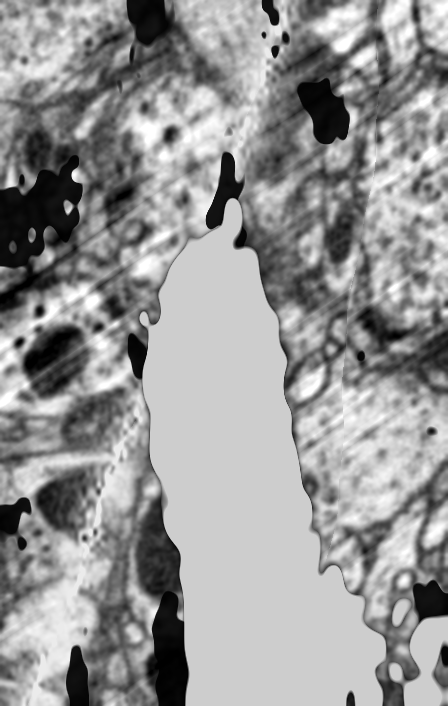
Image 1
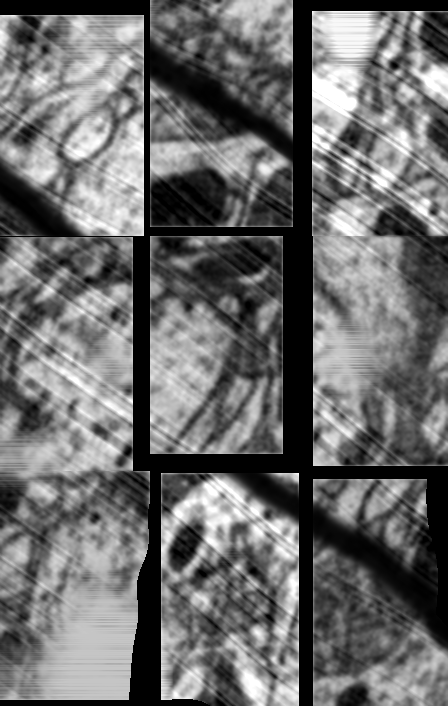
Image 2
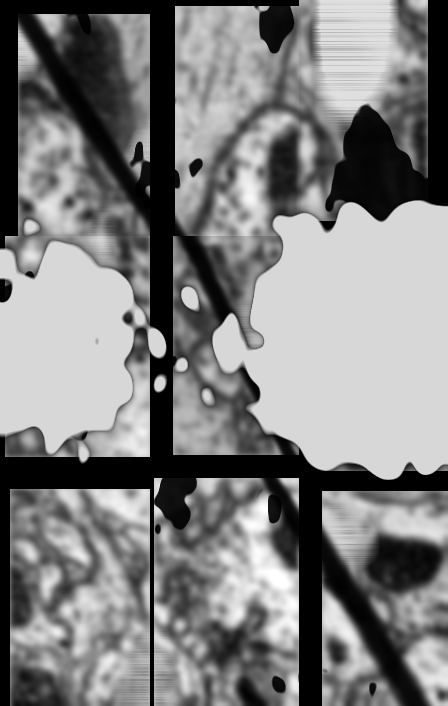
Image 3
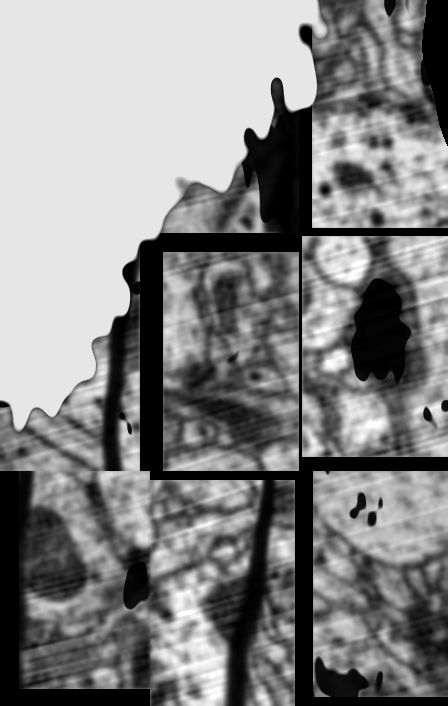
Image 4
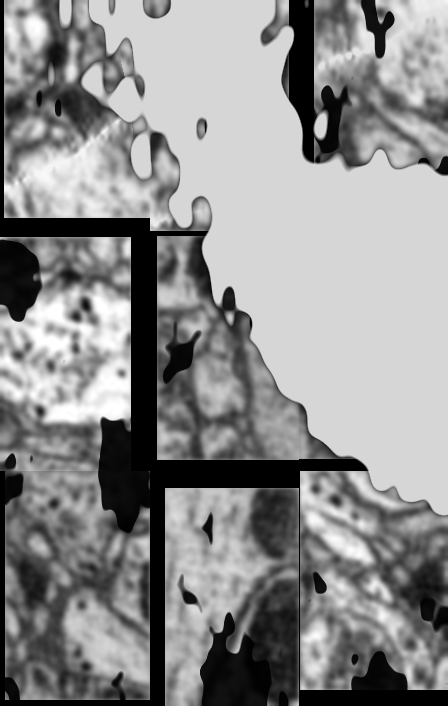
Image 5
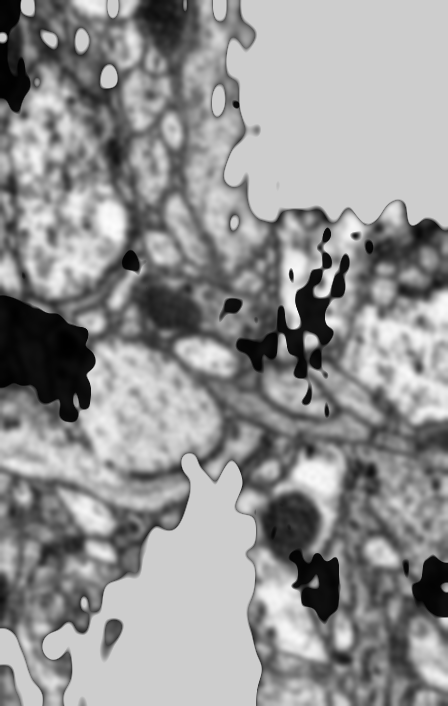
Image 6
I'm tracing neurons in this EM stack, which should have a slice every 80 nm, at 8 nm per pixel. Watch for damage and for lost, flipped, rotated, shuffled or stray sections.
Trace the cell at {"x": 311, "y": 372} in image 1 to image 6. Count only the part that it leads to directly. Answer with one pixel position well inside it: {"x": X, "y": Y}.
{"x": 206, "y": 356}

